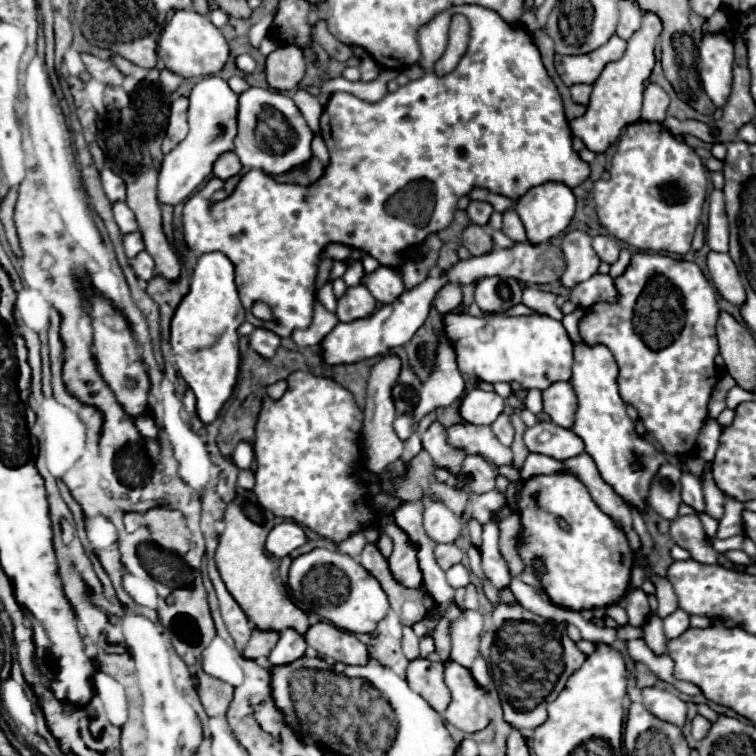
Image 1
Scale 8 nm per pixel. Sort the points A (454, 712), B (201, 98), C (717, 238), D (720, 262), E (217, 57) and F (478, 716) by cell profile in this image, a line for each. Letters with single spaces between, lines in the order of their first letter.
A F
B
C
D
E

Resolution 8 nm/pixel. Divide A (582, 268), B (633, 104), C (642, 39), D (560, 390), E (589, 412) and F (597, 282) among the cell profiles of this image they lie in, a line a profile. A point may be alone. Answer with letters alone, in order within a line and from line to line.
A
B C
D
E
F

